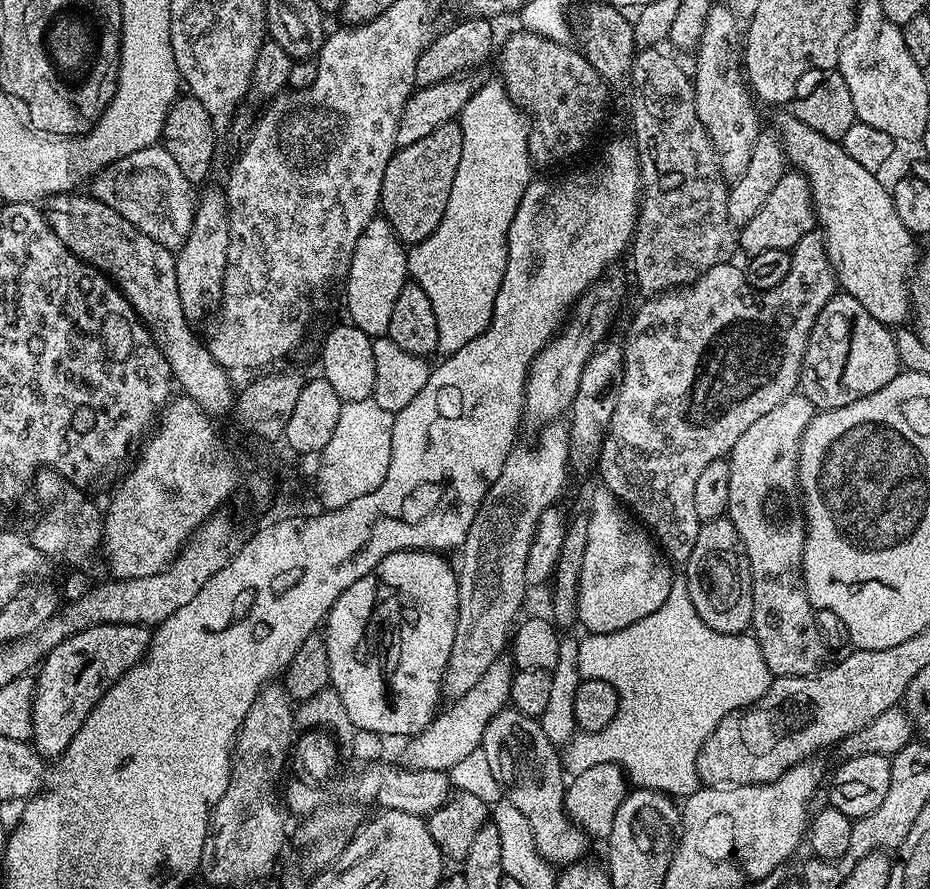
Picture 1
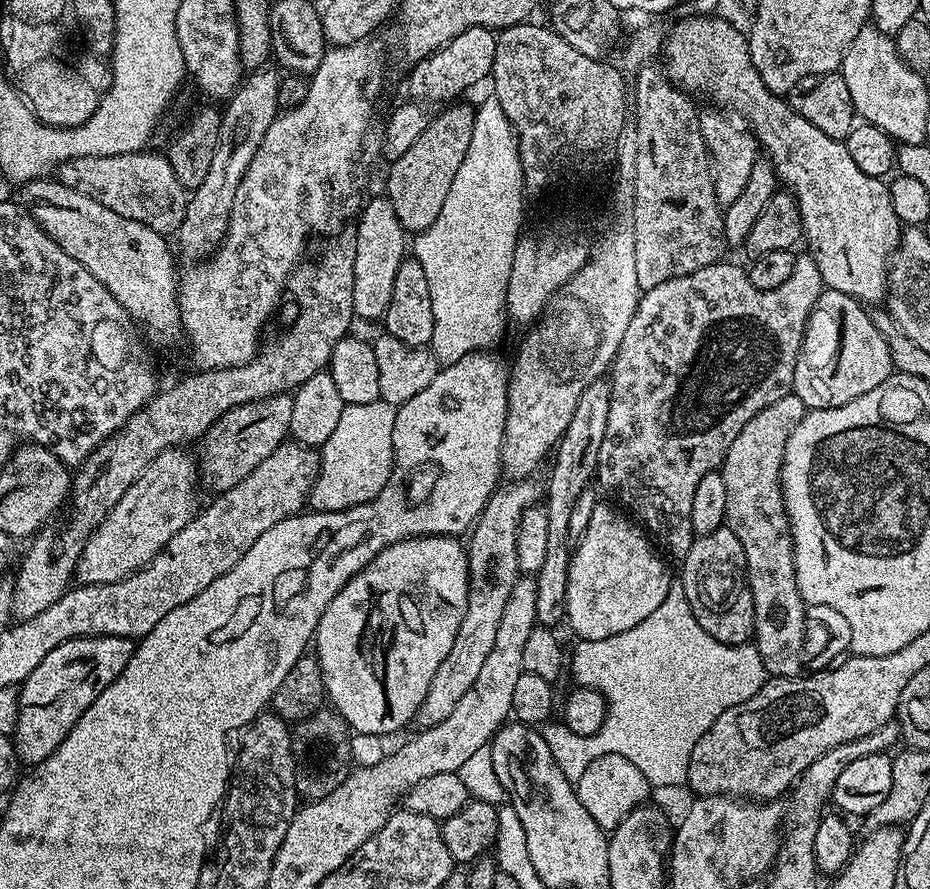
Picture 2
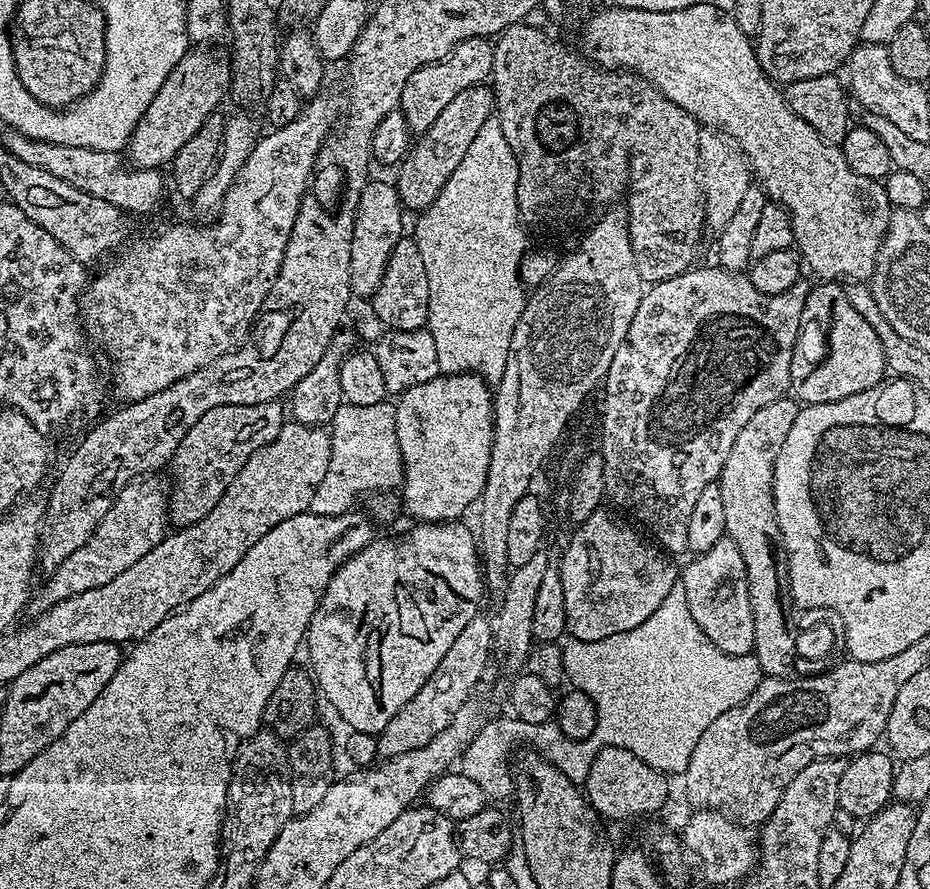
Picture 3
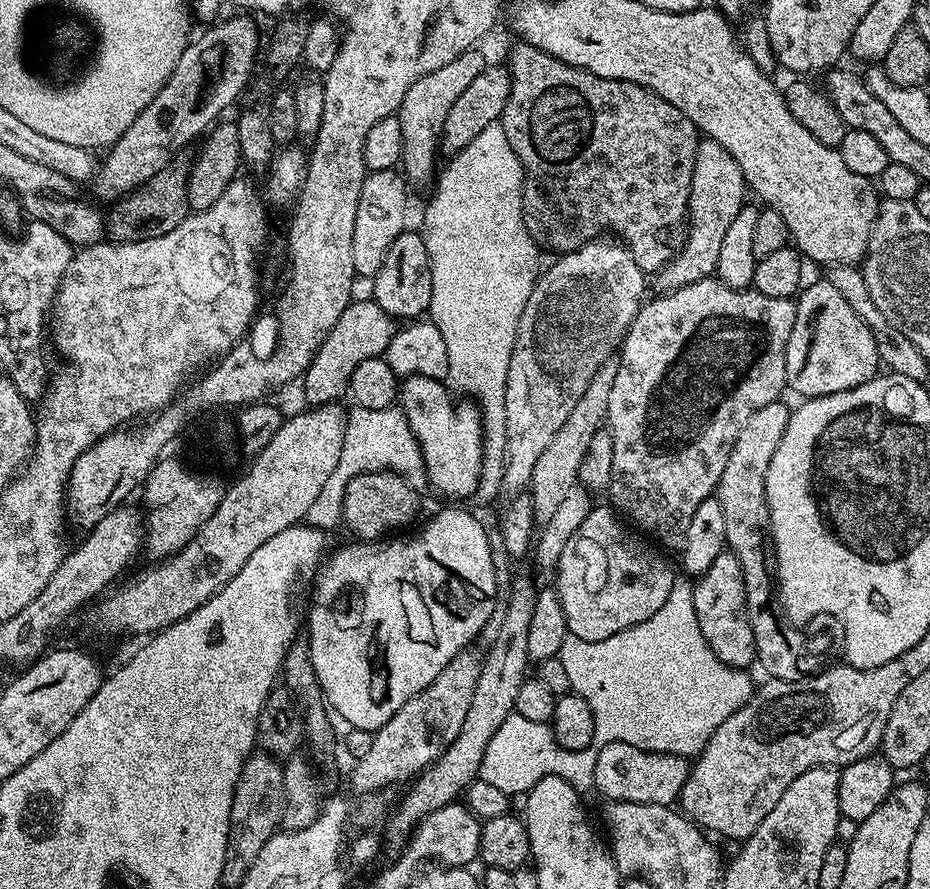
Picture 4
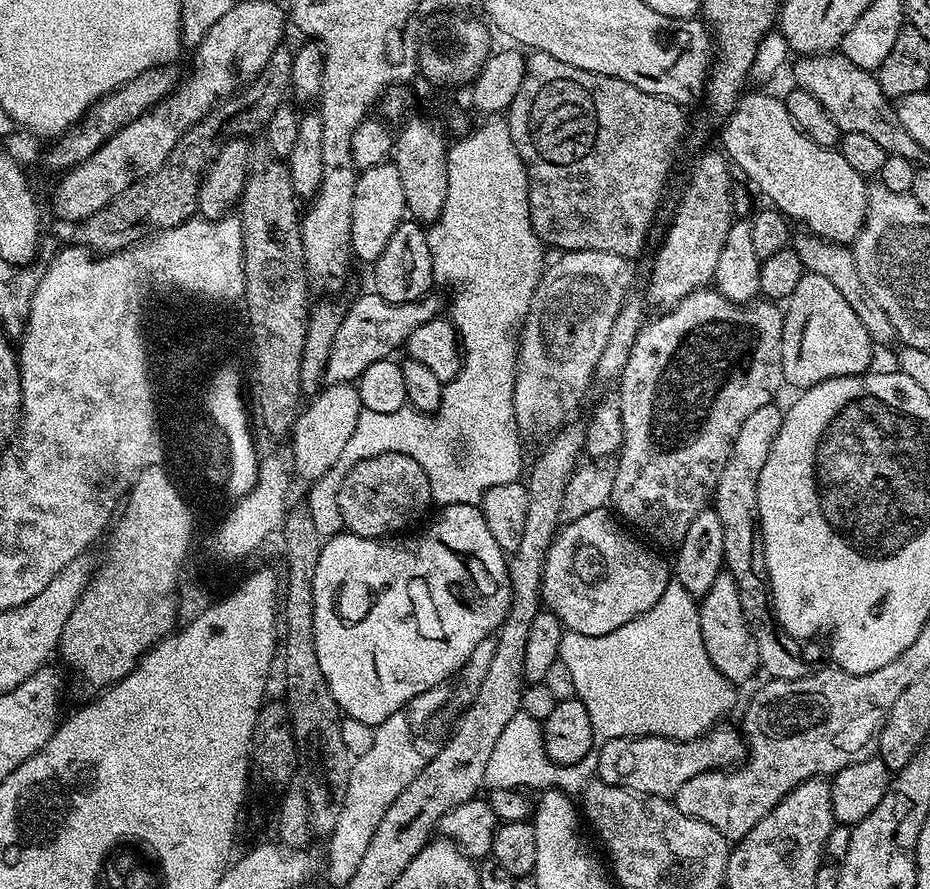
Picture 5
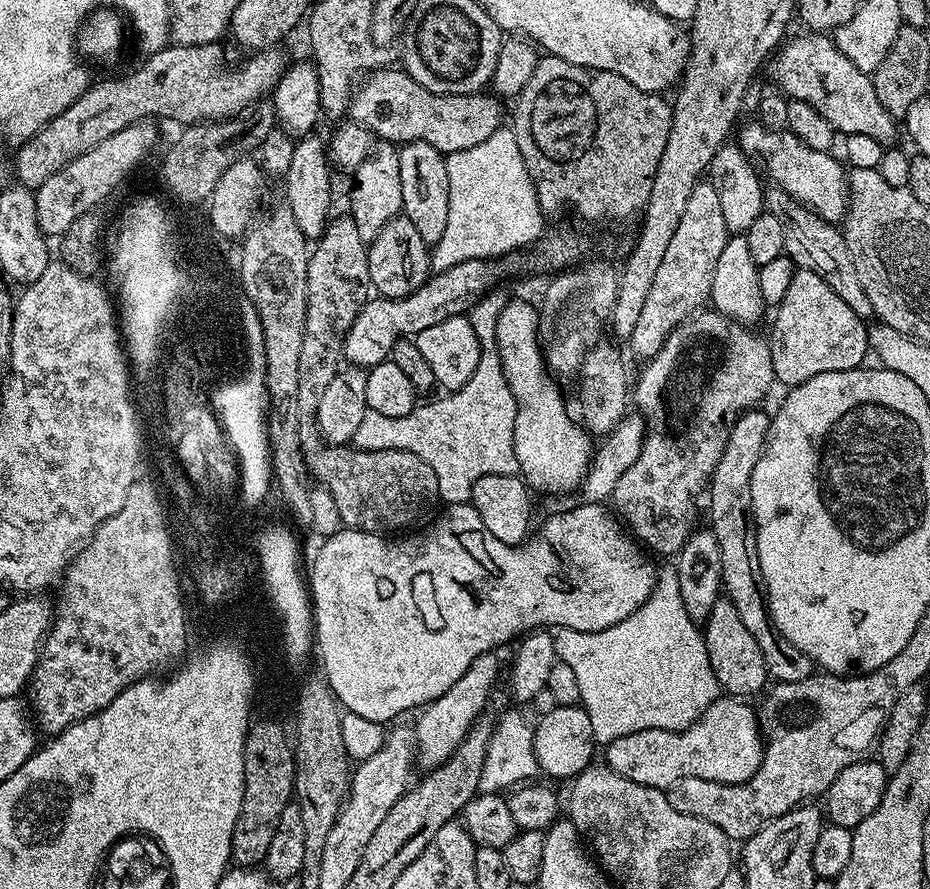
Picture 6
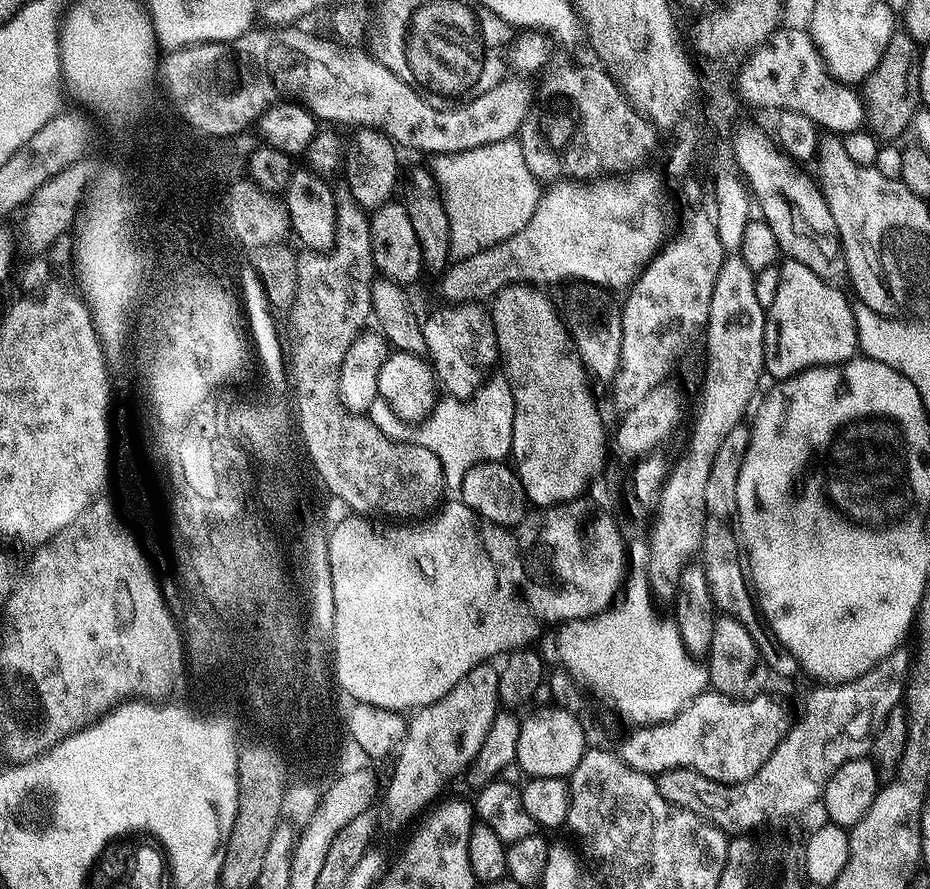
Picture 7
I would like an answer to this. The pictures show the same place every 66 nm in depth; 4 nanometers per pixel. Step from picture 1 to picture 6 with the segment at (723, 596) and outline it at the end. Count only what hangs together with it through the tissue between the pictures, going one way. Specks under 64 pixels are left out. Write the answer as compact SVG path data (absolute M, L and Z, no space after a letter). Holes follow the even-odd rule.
M727 598L716 600L714 610L710 612L707 620L703 621L702 628L704 654L710 658L710 666L718 678L721 689L732 698L745 698L744 696L752 696L760 691L763 693L770 680L766 658L762 658L762 650L754 634L746 630L746 622L742 622L738 606L734 606L734 602Z

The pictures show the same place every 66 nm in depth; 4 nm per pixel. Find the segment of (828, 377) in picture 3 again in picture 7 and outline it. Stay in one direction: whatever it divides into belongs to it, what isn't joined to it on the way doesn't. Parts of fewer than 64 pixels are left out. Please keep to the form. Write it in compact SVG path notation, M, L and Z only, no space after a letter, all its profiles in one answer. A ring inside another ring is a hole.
M785 259L779 265L780 281L778 294L774 294L774 302L766 309L764 321L764 372L773 376L773 381L789 380L807 368L825 368L828 364L845 364L857 355L860 339L854 318L854 304L844 297L844 288L828 284L814 270L802 266L802 262Z

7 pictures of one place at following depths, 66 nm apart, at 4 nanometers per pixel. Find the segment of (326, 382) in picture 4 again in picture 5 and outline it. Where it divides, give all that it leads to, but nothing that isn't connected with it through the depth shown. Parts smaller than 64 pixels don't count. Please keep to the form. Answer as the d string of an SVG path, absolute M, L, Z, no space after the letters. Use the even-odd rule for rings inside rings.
M368 290L365 296L360 296L352 305L347 305L338 326L338 334L334 334L334 346L330 350L330 356L326 362L324 380L328 384L352 384L359 381L360 375L366 370L366 366L374 366L374 362L389 359L393 354L396 354L392 352L398 351L399 348L401 351L407 345L410 334L414 334L414 330L418 330L418 326L426 326L426 322L437 319L440 315L440 300L436 294L429 294L424 299L414 302L391 304L377 296L375 291Z

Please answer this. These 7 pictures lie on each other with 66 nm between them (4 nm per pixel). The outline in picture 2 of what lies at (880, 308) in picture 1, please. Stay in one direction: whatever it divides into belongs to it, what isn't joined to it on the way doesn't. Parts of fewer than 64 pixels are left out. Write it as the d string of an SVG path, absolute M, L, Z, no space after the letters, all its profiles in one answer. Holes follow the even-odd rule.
M692 14L689 20L678 21L672 33L667 33L662 47L662 67L669 80L689 94L705 96L716 103L713 105L731 110L737 117L744 116L740 118L754 133L763 155L774 166L777 181L798 202L804 227L802 236L806 244L808 240L807 251L818 266L818 274L822 274L824 287L850 294L868 306L879 305L888 290L888 261L900 245L902 231L898 214L894 214L894 205L890 202L888 184L881 177L862 174L854 158L850 158L845 141L822 134L818 126L810 126L802 114L794 111L783 95L770 91L750 58L747 35L743 31L740 33L730 21L718 17L716 14Z

